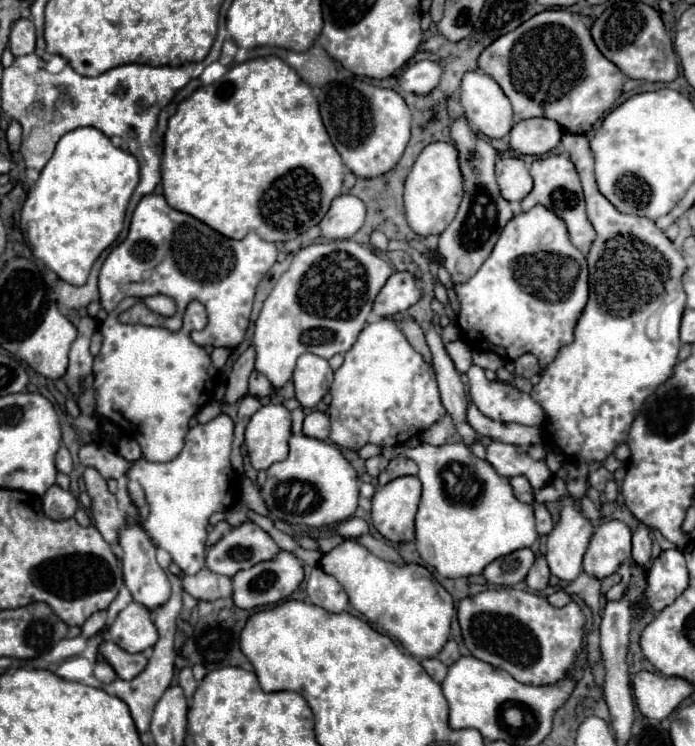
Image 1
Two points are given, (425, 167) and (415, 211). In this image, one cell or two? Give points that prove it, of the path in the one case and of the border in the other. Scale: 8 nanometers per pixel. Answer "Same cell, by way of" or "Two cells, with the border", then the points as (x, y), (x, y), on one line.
Same cell, by way of (428, 185)

